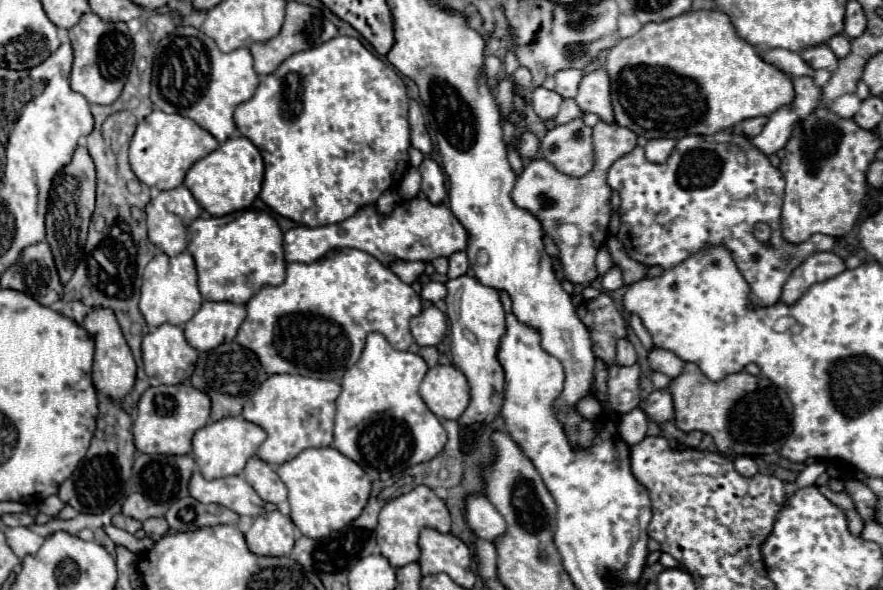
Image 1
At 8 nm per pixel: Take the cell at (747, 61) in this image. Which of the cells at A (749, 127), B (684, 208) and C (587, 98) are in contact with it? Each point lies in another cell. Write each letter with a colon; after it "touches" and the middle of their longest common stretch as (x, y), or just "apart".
A: touches (752, 117)
B: touches (690, 135)
C: touches (609, 92)

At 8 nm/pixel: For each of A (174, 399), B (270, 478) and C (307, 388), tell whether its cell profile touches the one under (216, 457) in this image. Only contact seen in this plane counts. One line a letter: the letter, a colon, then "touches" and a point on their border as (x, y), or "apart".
A: touches (193, 435)
B: touches (246, 463)
C: touches (259, 427)

